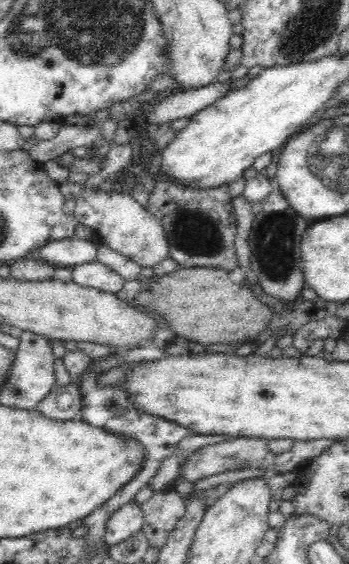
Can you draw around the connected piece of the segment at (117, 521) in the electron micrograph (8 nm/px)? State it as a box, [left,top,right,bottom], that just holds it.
[104,500,144,546]

